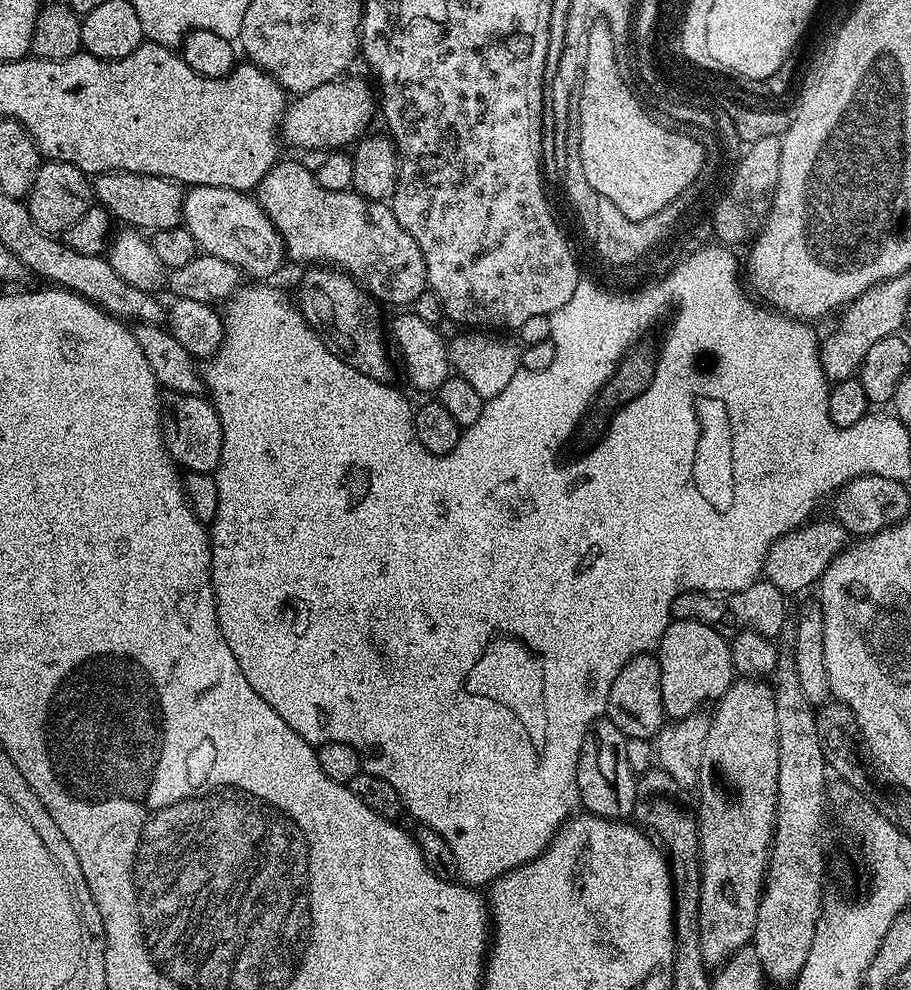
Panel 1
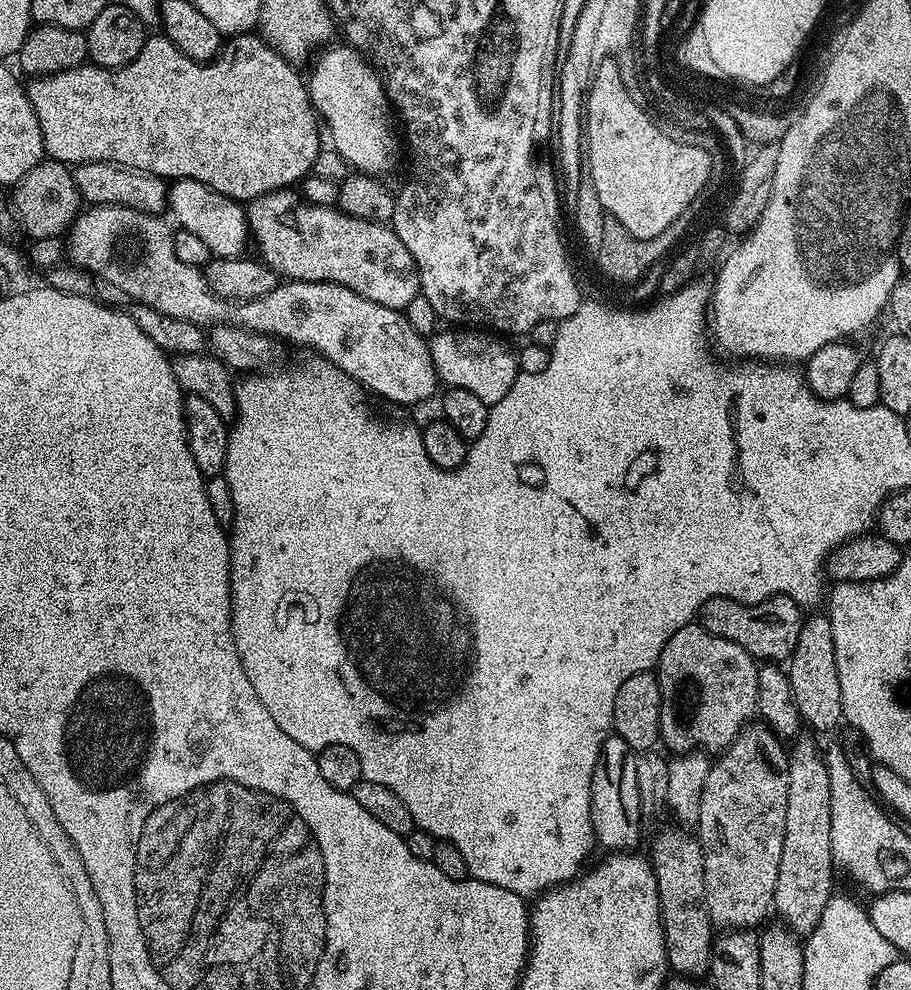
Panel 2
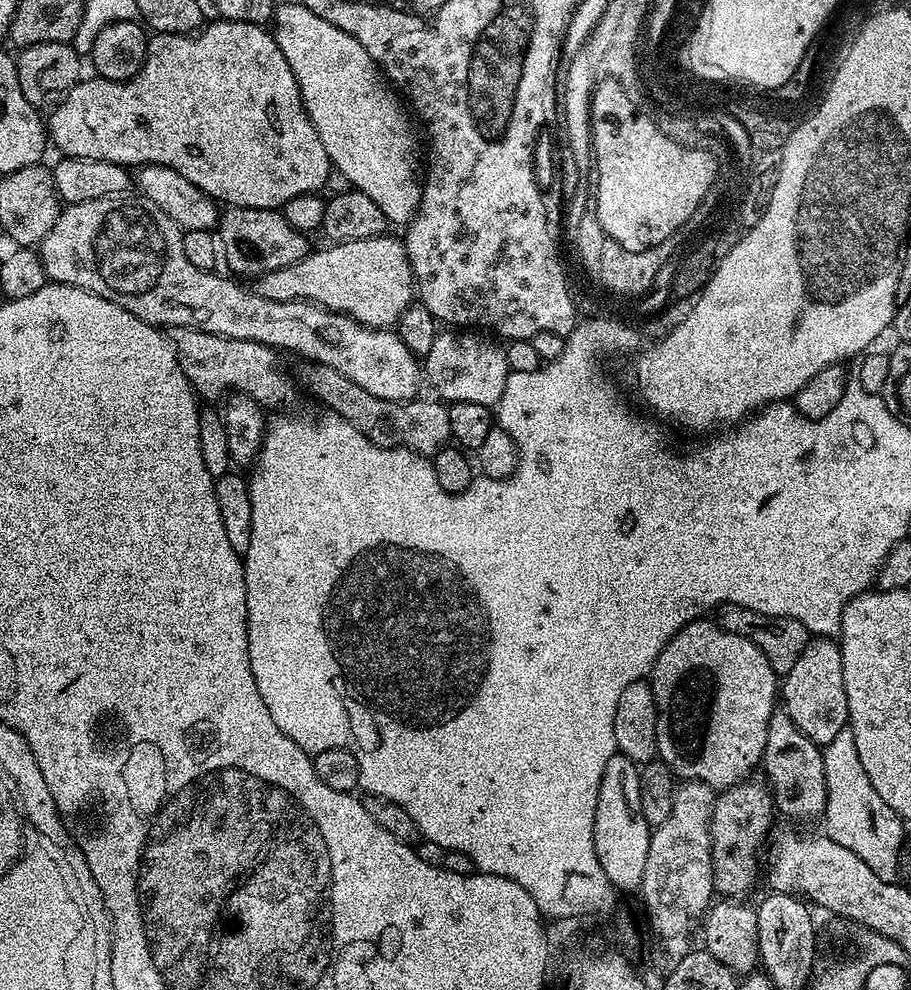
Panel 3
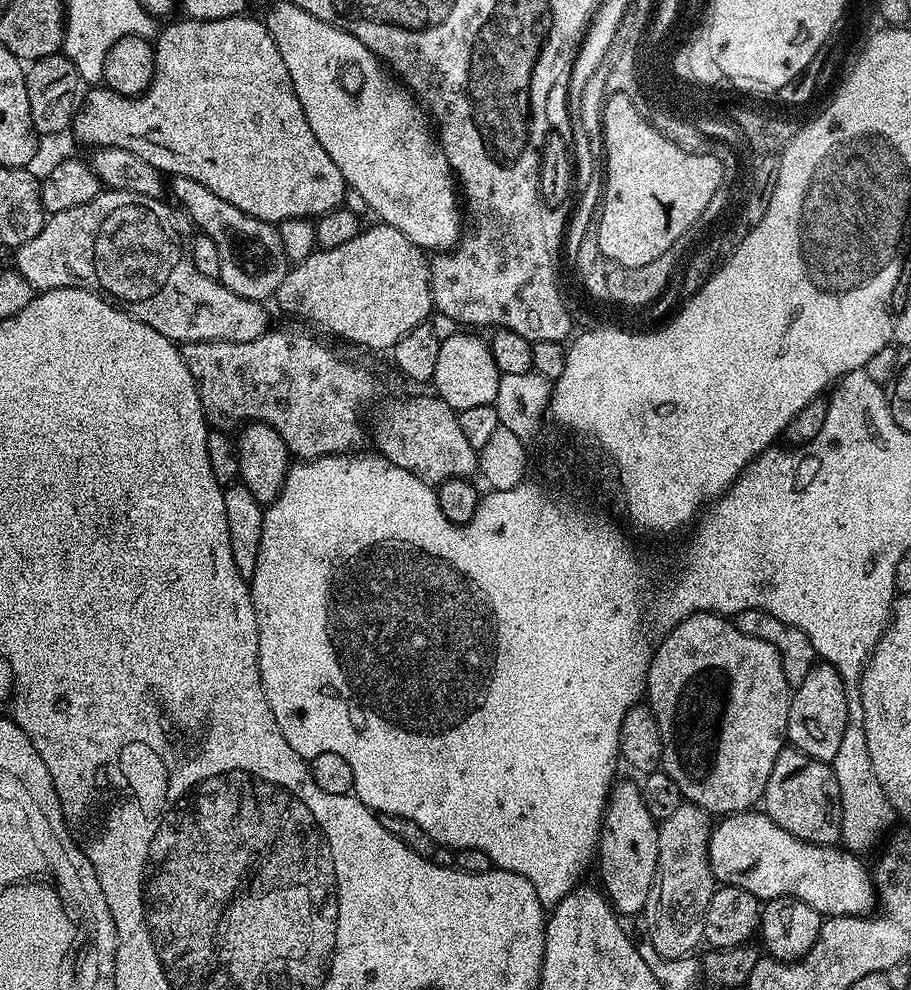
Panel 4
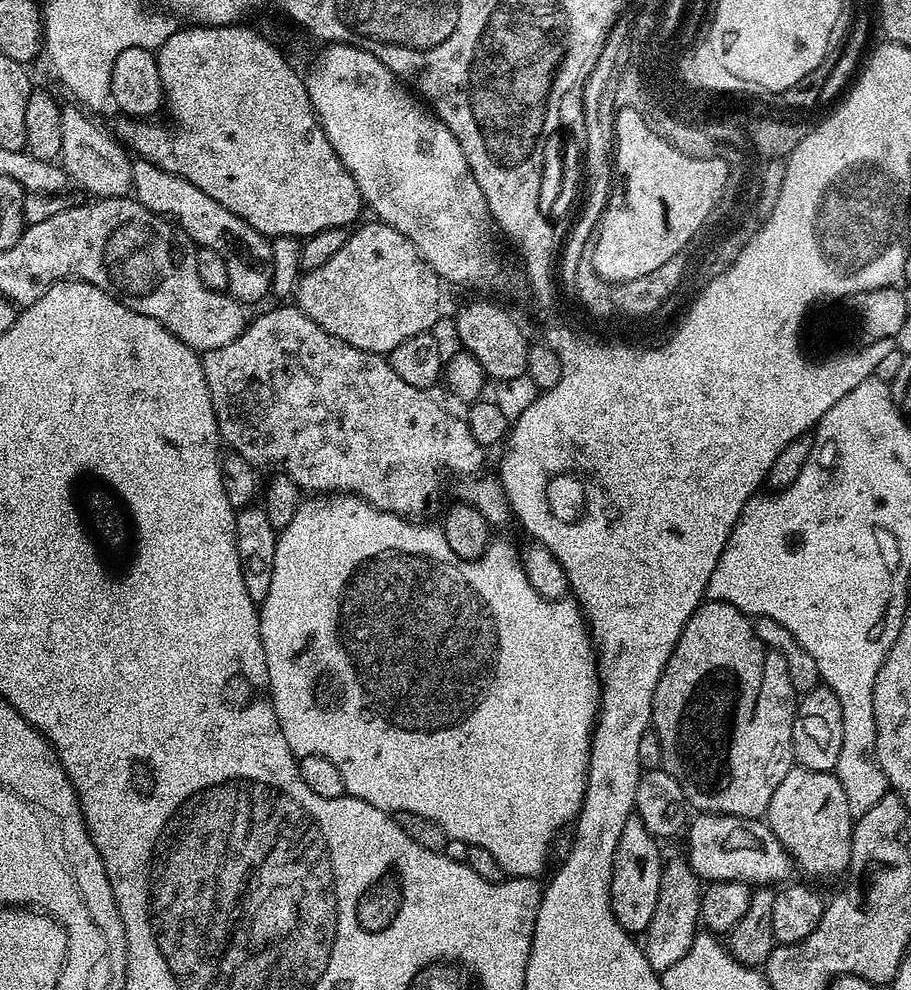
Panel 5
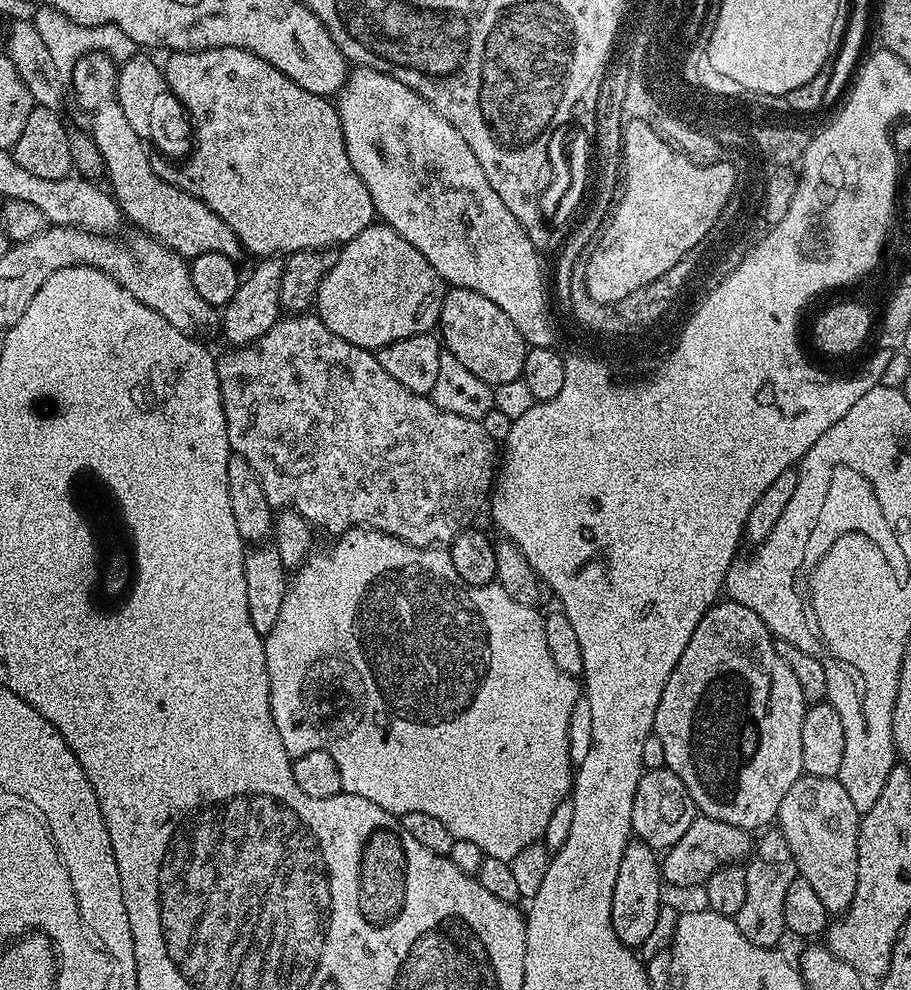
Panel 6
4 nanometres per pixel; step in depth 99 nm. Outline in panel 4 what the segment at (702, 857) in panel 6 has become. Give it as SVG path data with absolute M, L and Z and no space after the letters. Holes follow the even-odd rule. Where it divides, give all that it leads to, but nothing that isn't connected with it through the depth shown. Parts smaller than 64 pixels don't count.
M760 810L747 812L733 812L725 815L724 820L713 827L708 843L708 857L710 858L710 870L716 875L721 885L729 884L738 886L742 890L750 890L761 902L767 902L774 898L793 896L821 917L829 916L864 916L871 913L877 907L878 897L876 886L872 883L872 873L869 865L864 865L859 855L845 850L840 846L830 844L811 844L802 838L794 838L790 830L782 830L778 822L774 822L769 816Z

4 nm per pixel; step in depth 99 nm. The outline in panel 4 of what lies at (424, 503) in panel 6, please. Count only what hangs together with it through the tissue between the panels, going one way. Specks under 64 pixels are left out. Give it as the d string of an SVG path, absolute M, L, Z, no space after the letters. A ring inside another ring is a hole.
M272 326L250 342L203 340L183 345L182 351L186 370L190 370L196 383L204 416L213 429L236 430L249 421L269 424L285 440L289 453L301 461L348 454L363 449L360 447L364 440L366 444L366 424L360 419L377 399L375 374L366 365L339 356L330 345L315 340L310 333L300 328Z

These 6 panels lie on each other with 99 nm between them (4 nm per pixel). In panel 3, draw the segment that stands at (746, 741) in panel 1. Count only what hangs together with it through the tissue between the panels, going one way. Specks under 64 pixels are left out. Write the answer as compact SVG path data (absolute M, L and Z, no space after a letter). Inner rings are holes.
M749 778L733 788L723 789L714 802L710 822L714 889L724 898L748 898L755 890L756 879L762 876L760 847L769 843L772 823L778 820L776 802L767 783L755 784L754 781Z

